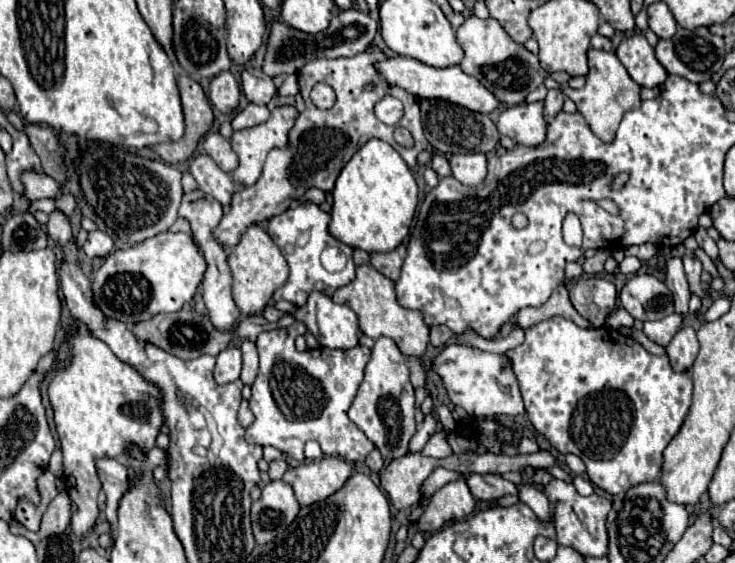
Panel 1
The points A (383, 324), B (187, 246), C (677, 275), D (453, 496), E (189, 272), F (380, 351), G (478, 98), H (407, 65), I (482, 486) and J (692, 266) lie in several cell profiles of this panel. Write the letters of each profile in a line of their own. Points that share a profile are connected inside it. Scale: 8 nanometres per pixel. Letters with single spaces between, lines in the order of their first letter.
A
B E
C
D
F
G H
I
J

